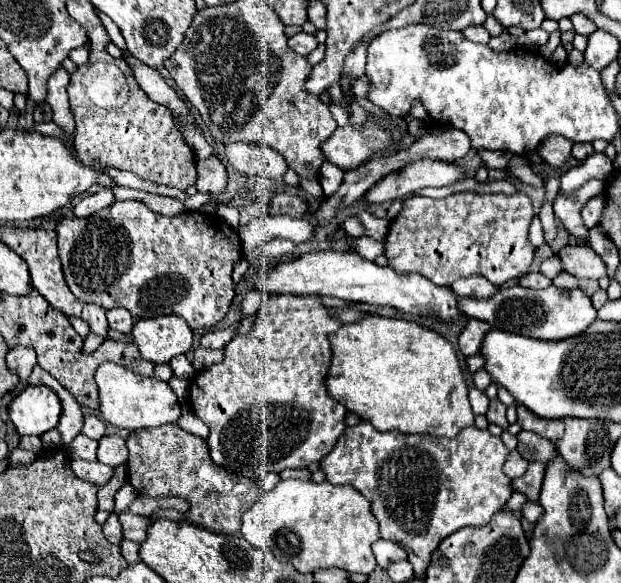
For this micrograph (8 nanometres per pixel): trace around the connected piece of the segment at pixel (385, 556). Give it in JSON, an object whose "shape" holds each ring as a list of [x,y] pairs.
{"shape":[[[378,539],[374,545],[372,545],[372,551],[376,555],[376,561],[380,567],[388,567],[390,563],[394,561],[404,561],[406,559],[406,553],[400,545],[396,545],[394,541],[384,541],[384,539]]]}

